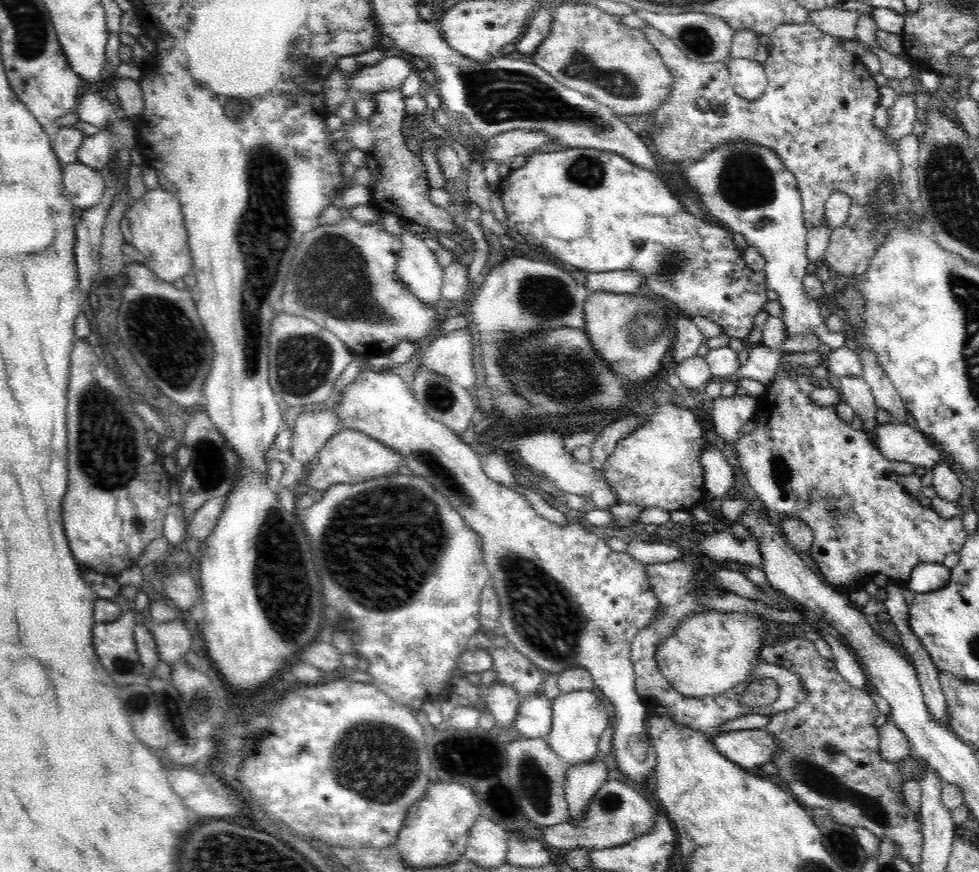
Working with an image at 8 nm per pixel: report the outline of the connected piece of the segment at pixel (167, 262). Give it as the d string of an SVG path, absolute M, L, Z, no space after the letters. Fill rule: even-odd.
M161 186L149 189L142 197L132 202L125 216L125 223L132 234L131 244L144 254L143 263L151 268L158 278L174 282L184 278L193 269L184 215L173 192L164 190Z

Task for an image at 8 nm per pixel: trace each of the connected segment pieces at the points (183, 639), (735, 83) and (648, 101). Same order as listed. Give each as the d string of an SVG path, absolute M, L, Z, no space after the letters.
M176 618L172 622L156 622L149 628L158 649L160 662L173 665L184 660L193 645L190 628L184 626L180 620L184 618Z
M733 58L727 62L729 85L735 93L746 100L757 100L763 96L768 84L764 67L758 61Z
M561 4L552 10L552 32L534 50L531 61L550 73L564 86L604 104L618 115L650 114L662 107L672 92L674 75L664 63L656 47L641 29L626 25L620 15L612 15L588 4Z

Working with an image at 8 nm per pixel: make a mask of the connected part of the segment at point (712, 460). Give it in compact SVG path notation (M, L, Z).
M708 445L700 455L705 489L714 499L727 498L734 484L734 471L716 446Z

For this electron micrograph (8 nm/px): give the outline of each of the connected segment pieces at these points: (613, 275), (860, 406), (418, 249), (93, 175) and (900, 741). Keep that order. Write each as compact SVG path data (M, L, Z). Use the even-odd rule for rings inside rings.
M632 268L604 272L604 274L588 274L584 283L590 293L603 290L616 294L636 293L642 284L646 284L646 282L645 278L641 276L640 270Z
M840 377L841 400L851 406L855 416L863 422L863 430L873 434L879 425L876 419L878 407L874 395L863 377Z
M404 229L400 237L402 250L396 262L396 273L421 302L441 304L443 268L434 251L410 229Z
M80 161L64 166L63 183L71 203L83 210L96 206L105 191L103 172Z
M892 720L884 723L878 729L880 756L892 764L900 764L910 754L909 739Z

